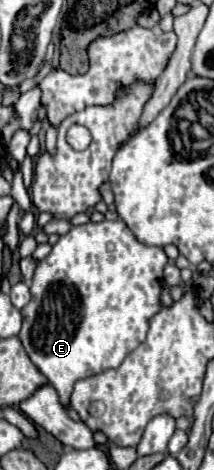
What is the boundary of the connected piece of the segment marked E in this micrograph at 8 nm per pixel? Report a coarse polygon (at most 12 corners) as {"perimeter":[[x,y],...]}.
{"perimeter":[[120,219],[38,263],[18,337],[70,406],[162,307],[164,249]]}

